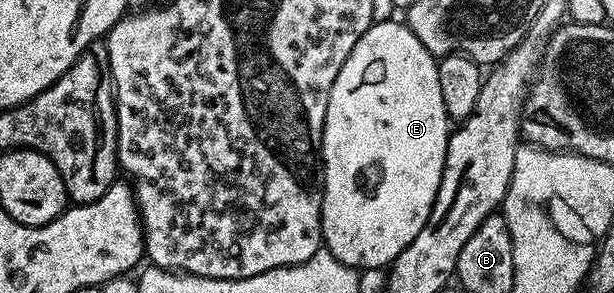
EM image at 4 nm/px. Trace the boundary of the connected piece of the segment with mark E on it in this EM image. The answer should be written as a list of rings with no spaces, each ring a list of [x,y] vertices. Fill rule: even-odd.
[[[396,21],[373,22],[346,56],[346,64],[342,64],[342,72],[330,88],[322,132],[322,246],[342,264],[361,272],[391,266],[410,240],[422,232],[438,196],[448,151],[450,119],[446,104],[442,104],[438,59],[408,25]]]

